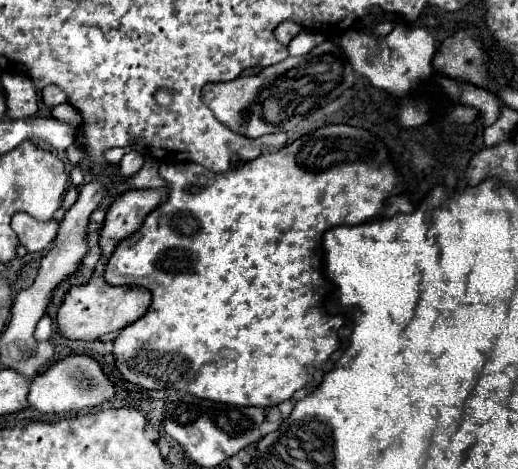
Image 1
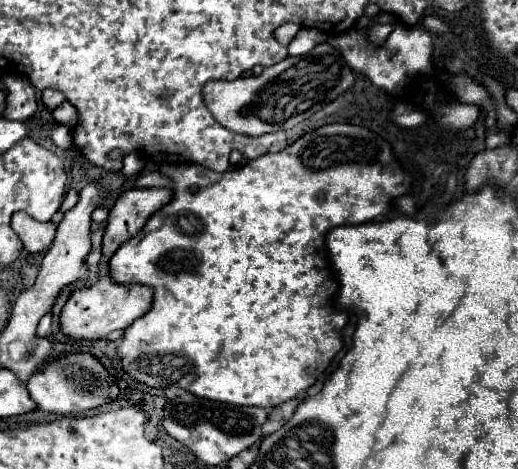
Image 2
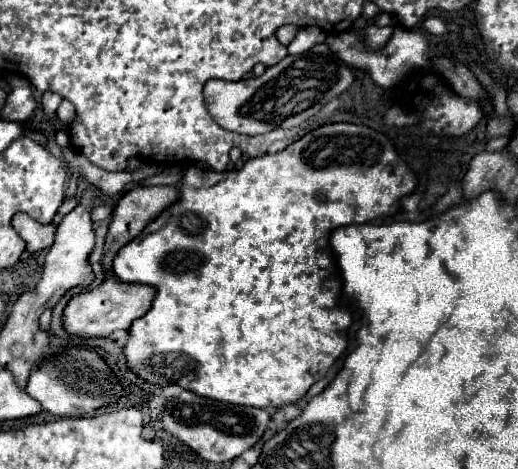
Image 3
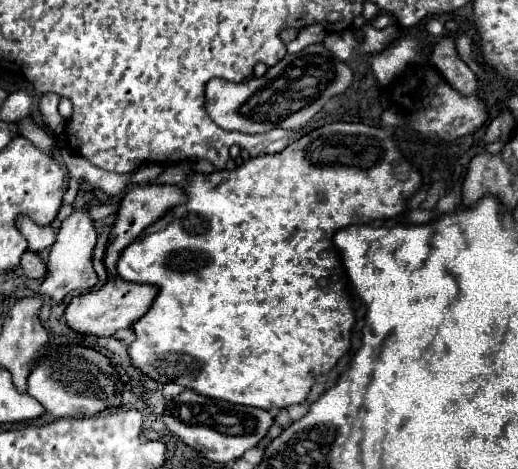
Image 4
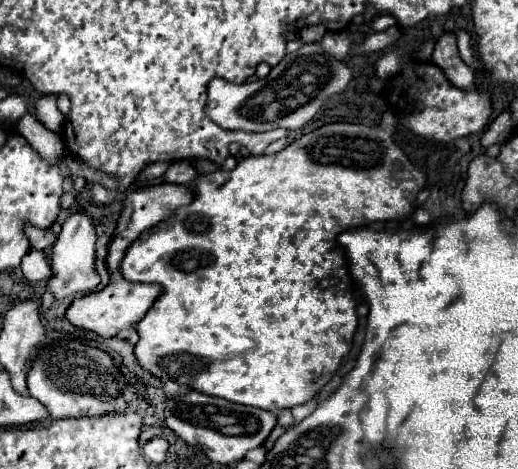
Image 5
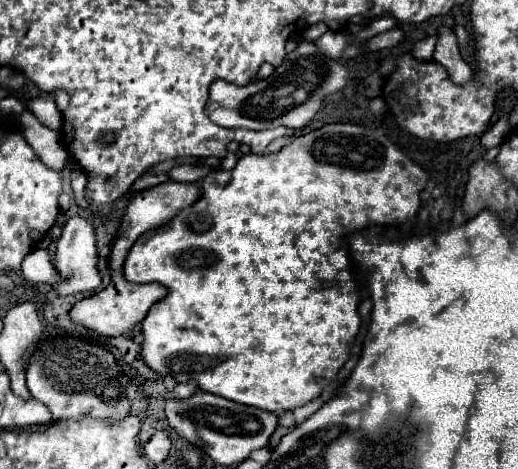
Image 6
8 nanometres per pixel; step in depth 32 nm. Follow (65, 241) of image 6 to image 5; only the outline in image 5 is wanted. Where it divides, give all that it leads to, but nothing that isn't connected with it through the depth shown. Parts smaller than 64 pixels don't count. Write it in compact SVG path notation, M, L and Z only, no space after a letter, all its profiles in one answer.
M74 212L62 224L56 244L52 246L52 278L46 282L46 292L54 294L54 298L66 298L72 292L90 292L100 284L100 276L94 268L94 244L96 244L96 230L92 220L84 212Z

